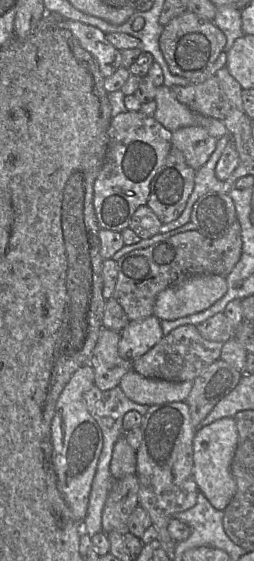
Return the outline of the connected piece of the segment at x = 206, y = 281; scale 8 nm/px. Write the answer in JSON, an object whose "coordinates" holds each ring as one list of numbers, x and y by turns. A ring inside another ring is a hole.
{"coordinates":[[212,274,187,276,159,293,153,315,160,320,172,321,196,314,211,307,226,292,225,277]]}

